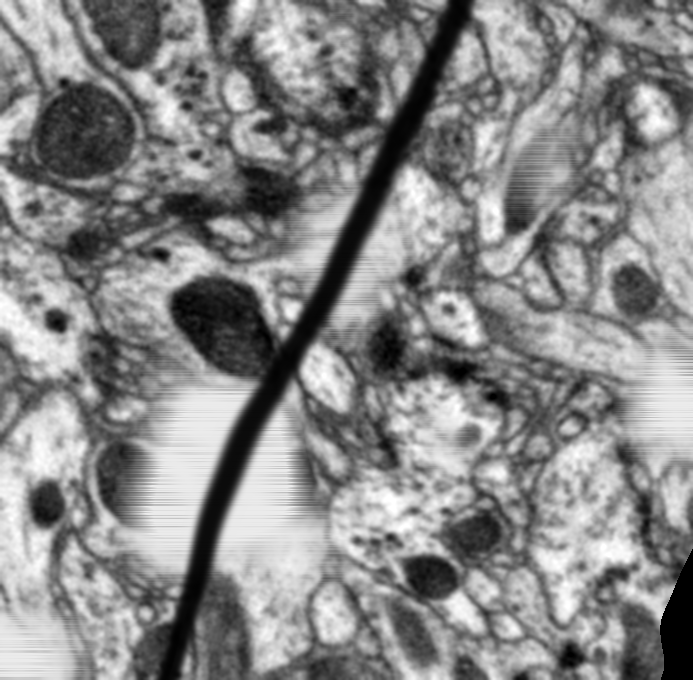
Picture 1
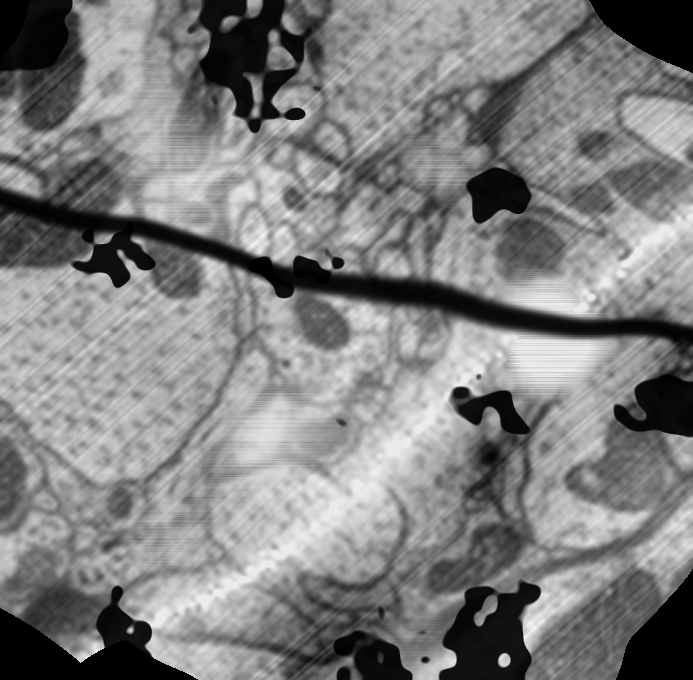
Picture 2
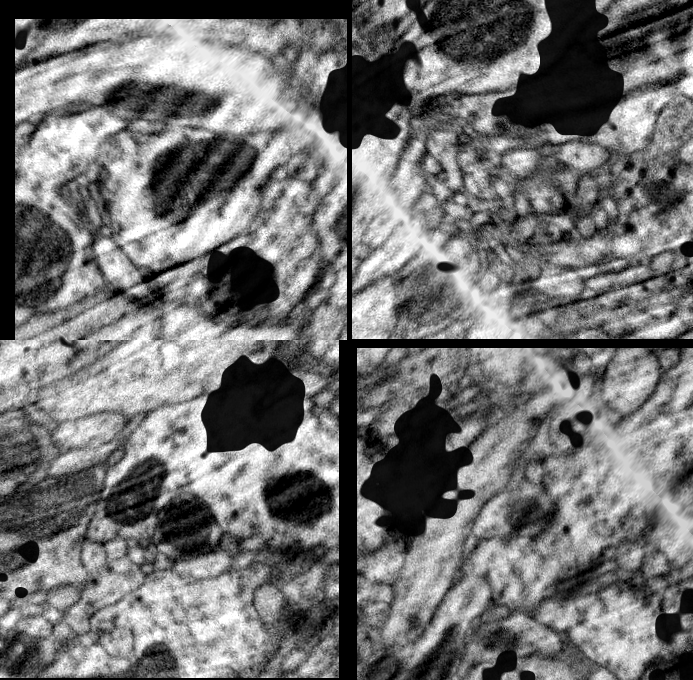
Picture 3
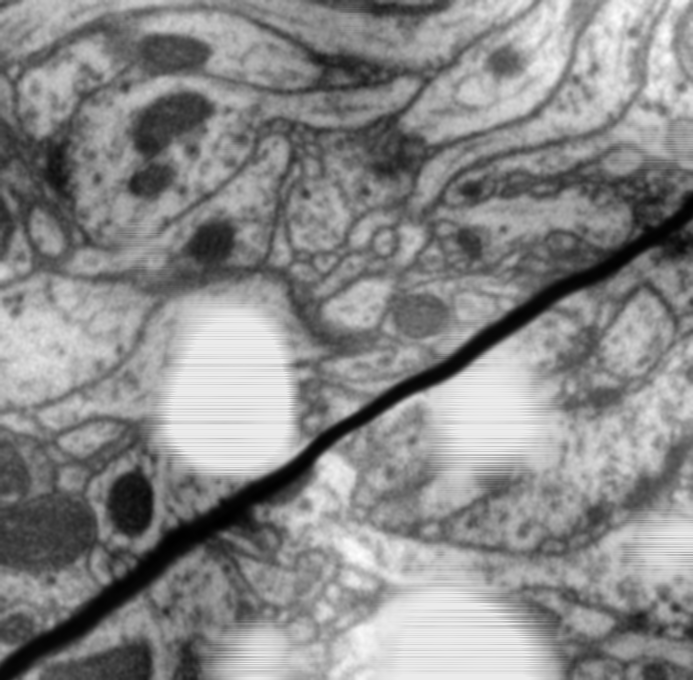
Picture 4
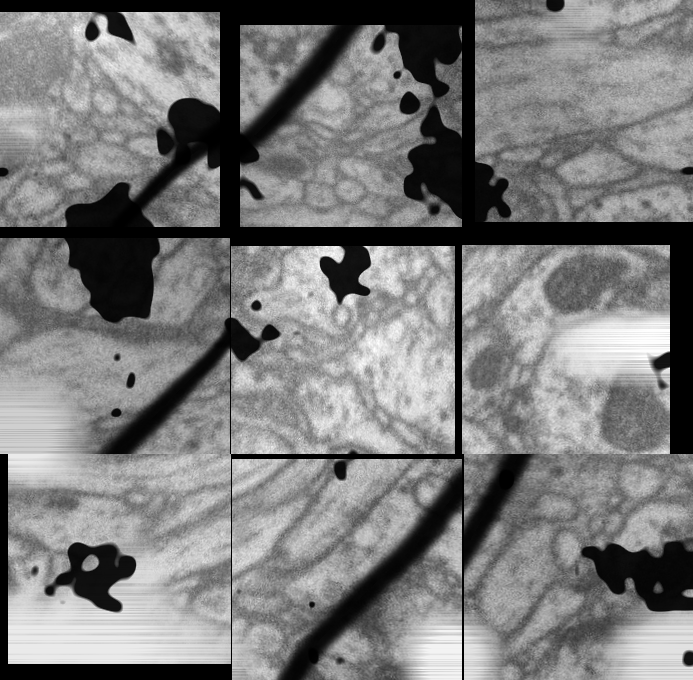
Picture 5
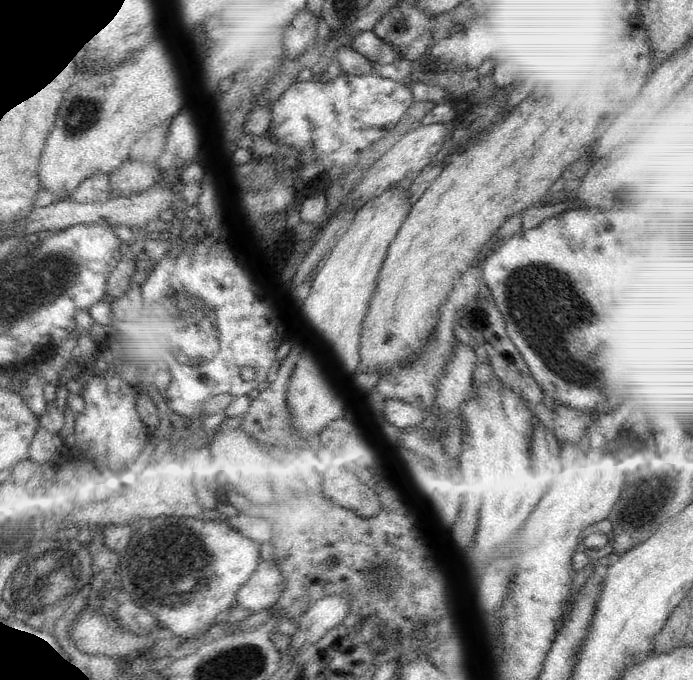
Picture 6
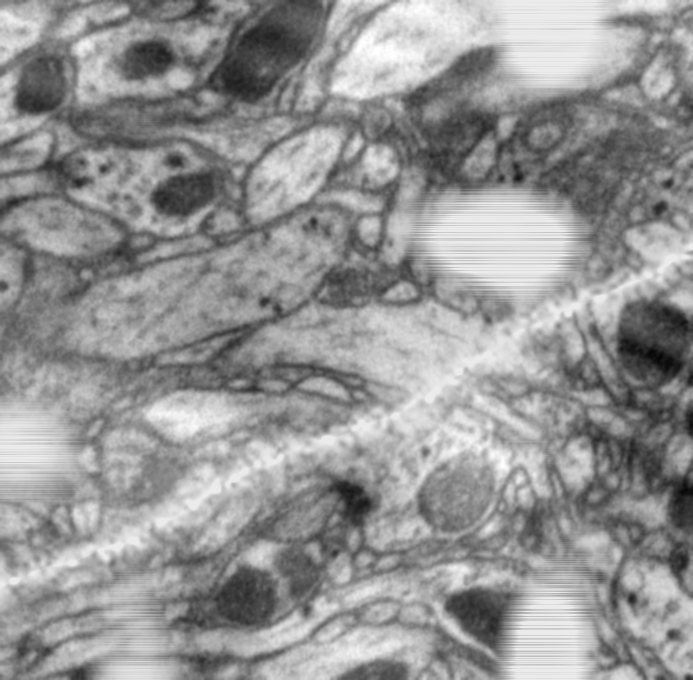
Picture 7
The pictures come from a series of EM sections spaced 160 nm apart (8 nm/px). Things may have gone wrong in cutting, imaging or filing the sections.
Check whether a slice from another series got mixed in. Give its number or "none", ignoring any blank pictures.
2

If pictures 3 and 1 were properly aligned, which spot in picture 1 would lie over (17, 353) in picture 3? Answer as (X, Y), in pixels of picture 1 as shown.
(233, 669)

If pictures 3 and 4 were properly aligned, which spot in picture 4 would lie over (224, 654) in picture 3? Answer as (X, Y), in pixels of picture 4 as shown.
(194, 619)

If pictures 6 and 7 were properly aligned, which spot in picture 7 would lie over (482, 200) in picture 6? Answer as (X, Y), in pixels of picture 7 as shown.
(129, 302)

